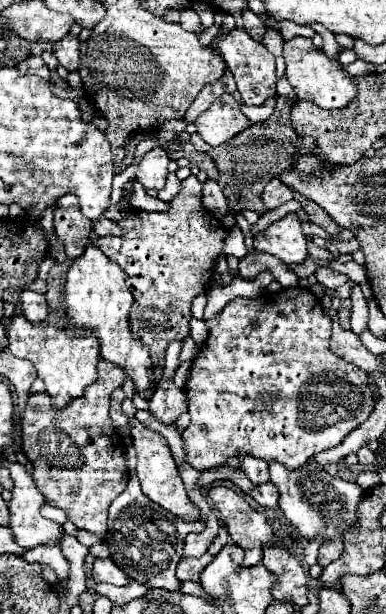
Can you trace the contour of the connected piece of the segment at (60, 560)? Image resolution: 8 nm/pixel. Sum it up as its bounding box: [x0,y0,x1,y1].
[23,546,69,580]

